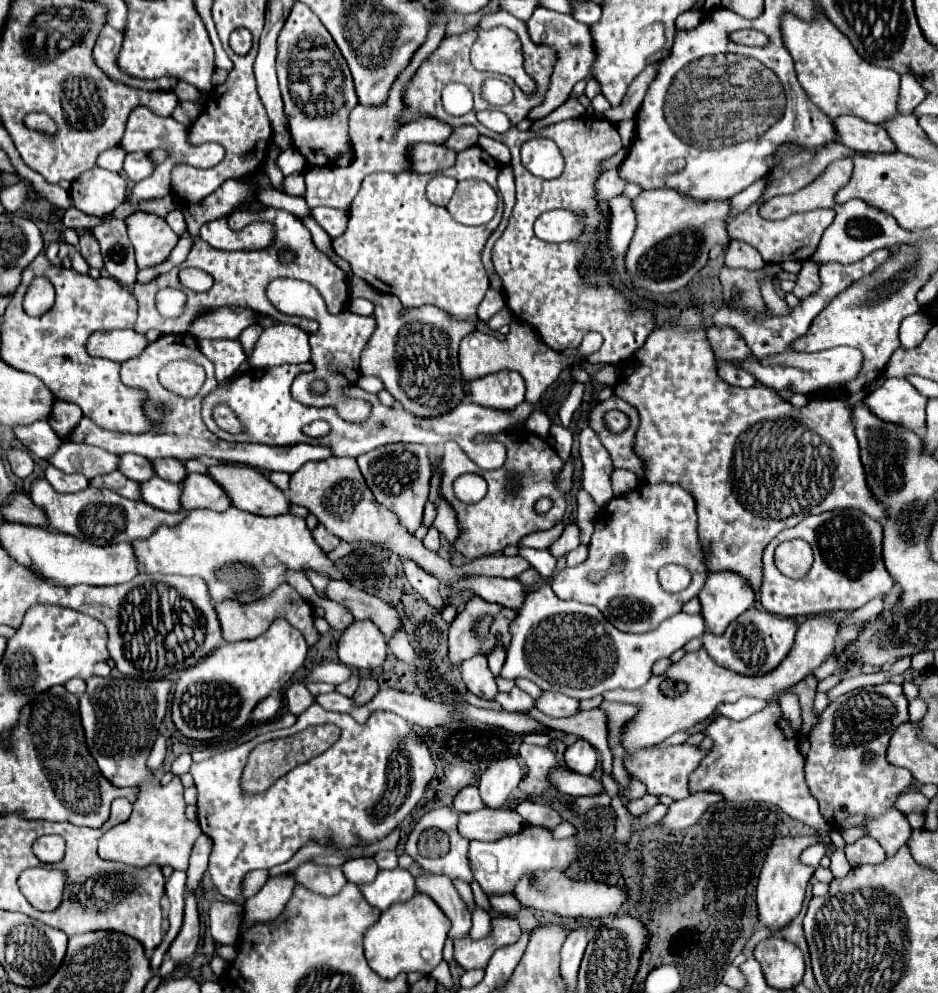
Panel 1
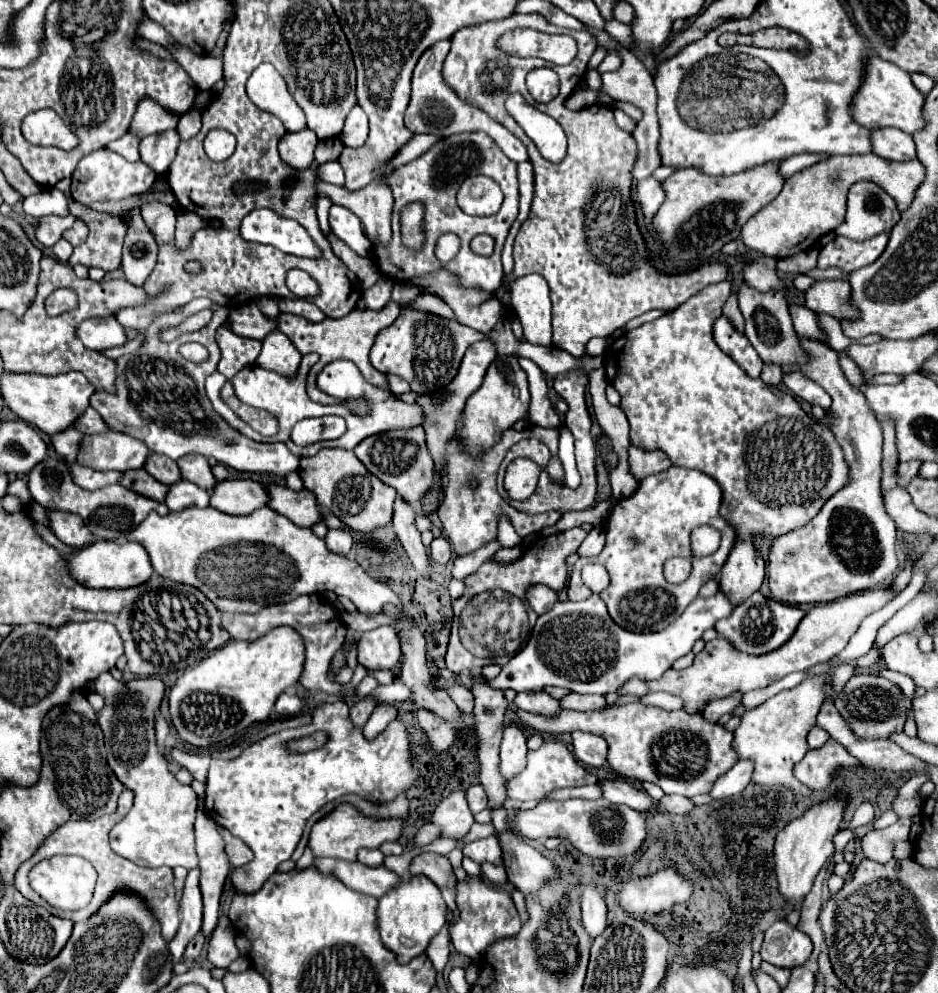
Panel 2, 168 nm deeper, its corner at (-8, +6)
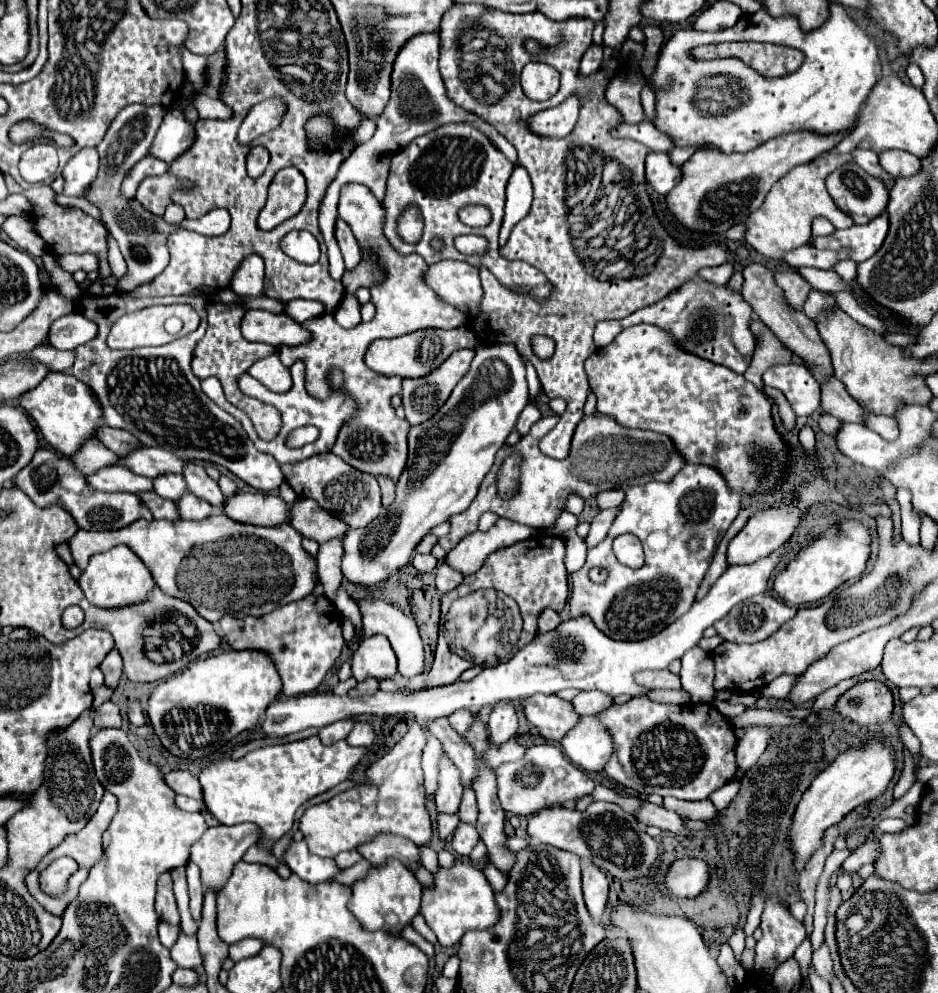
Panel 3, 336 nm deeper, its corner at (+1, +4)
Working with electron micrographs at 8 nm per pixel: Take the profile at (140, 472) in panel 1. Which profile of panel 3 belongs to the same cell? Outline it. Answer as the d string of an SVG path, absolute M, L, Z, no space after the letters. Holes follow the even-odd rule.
M160 475L160 479L154 479L154 491L164 499L180 499L188 487L182 475Z

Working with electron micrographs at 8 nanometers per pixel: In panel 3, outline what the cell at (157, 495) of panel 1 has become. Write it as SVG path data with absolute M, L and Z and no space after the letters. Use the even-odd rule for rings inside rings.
M192 493L184 495L184 499L180 499L176 505L180 509L182 519L190 519L190 521L200 521L200 519L206 519L206 517L210 517L214 513L214 509L212 509L210 503L198 499Z

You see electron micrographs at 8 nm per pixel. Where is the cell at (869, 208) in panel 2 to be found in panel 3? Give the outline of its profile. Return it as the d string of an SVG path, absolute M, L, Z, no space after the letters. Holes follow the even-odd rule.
M850 161L826 177L826 189L834 203L848 213L856 225L868 223L888 205L886 185Z

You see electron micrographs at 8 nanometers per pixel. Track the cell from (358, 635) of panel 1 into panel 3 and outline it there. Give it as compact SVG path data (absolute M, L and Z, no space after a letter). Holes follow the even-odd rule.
M384 635L362 639L352 657L352 675L358 683L366 677L382 681L396 675L396 655Z

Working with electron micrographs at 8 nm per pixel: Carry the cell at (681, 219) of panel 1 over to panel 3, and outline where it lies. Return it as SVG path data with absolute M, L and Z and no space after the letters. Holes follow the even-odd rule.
M792 131L768 139L754 151L732 155L716 151L716 147L702 147L682 165L684 177L668 193L668 209L672 211L676 221L690 231L724 233L732 225L744 223L748 215L762 205L770 187L782 175L786 175L786 171L796 165L808 163L820 153L834 149L848 135L848 131L840 131L834 135L820 135L814 131Z

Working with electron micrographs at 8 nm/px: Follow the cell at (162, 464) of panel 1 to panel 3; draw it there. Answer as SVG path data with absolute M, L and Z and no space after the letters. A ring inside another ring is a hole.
M188 461L188 467L184 469L182 475L184 475L186 483L188 483L188 491L190 493L198 495L200 499L208 501L214 507L224 507L226 497L222 495L218 483L206 475L206 471L204 471L202 465L196 465L196 463Z

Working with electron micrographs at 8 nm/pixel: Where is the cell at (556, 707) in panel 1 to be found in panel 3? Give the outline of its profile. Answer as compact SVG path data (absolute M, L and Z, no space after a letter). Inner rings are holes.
M582 691L572 699L572 705L576 707L578 715L598 715L600 711L614 705L614 699L602 691Z

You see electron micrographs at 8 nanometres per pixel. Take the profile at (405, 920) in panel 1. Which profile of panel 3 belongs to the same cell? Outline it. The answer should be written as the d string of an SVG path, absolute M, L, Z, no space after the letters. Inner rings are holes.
M388 859L384 865L374 865L366 877L358 879L352 885L352 899L348 903L350 913L364 925L368 931L388 931L400 935L400 931L412 923L412 917L420 913L422 885L414 873L396 859Z

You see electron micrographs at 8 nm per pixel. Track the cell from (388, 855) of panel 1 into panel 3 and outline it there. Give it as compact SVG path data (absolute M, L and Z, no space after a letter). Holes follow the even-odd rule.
M382 833L372 841L358 845L356 851L360 851L360 855L372 865L382 865L388 857L394 857L402 861L410 871L414 871L416 863L420 861L420 851L412 841L390 833Z

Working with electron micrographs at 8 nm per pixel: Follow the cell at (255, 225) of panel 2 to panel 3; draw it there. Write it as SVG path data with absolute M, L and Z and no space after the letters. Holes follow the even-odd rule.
M290 231L280 245L288 257L300 263L316 263L320 257L320 245L310 231Z

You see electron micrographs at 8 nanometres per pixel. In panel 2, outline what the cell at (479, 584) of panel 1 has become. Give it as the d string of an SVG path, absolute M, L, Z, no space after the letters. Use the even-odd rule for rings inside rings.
M531 585L527 589L527 603L537 615L547 613L553 607L553 601L557 601L557 593L545 585Z

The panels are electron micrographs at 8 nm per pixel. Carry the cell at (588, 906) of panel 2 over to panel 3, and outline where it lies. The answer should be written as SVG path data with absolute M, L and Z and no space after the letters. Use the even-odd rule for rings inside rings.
M584 861L582 865L582 889L584 889L584 901L592 915L592 919L600 921L600 915L606 909L608 901L608 877L604 871L600 871L594 863Z

